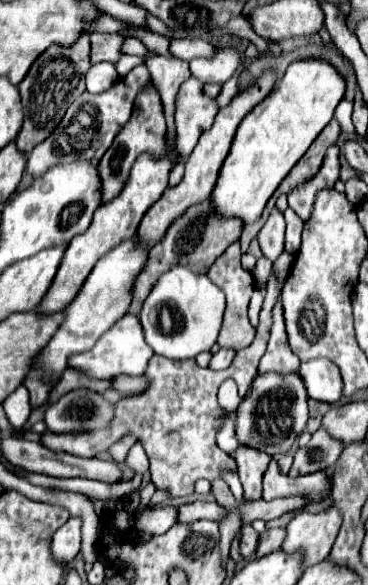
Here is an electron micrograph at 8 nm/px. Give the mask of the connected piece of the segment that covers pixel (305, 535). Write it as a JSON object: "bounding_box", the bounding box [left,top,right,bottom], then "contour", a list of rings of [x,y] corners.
{"bounding_box":[281,506,341,568],"contour":[[[335,506],[317,514],[299,512],[285,528],[287,534],[281,550],[291,554],[301,550],[301,554],[305,554],[305,568],[309,568],[329,556],[339,526],[341,514]]]}

